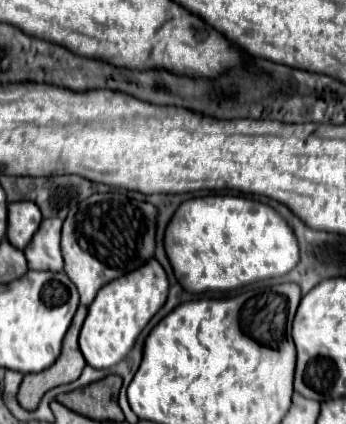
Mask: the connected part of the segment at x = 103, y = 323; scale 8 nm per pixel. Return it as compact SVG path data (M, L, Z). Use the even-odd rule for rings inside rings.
M150 259L146 267L140 267L138 271L132 271L122 279L114 279L114 283L102 287L102 291L98 291L96 299L88 307L88 317L80 331L80 351L84 353L86 363L94 369L110 369L120 363L130 353L134 341L148 325L148 321L166 303L166 297L168 277L156 259Z

